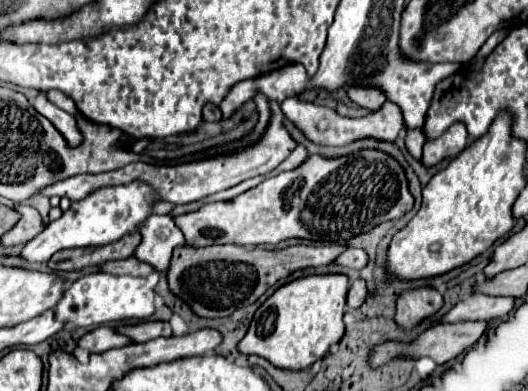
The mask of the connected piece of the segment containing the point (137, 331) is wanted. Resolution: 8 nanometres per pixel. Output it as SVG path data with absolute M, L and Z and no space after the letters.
M143 321L139 325L121 325L121 327L117 327L117 331L121 331L123 335L131 337L137 343L151 341L151 339L157 339L157 337L173 335L171 325L167 321Z

